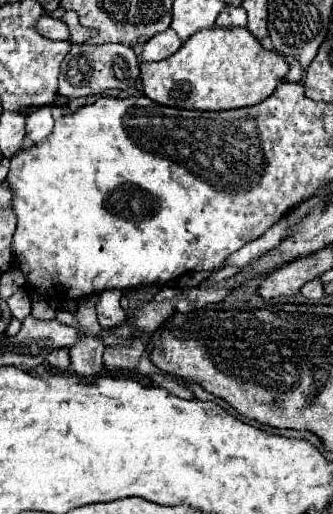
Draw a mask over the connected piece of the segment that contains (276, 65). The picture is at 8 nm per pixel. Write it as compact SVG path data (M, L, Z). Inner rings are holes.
M212 27L188 37L170 59L142 63L140 79L144 95L160 105L220 111L258 105L270 97L276 85L286 77L288 69L286 59L274 49L264 49L248 29Z

